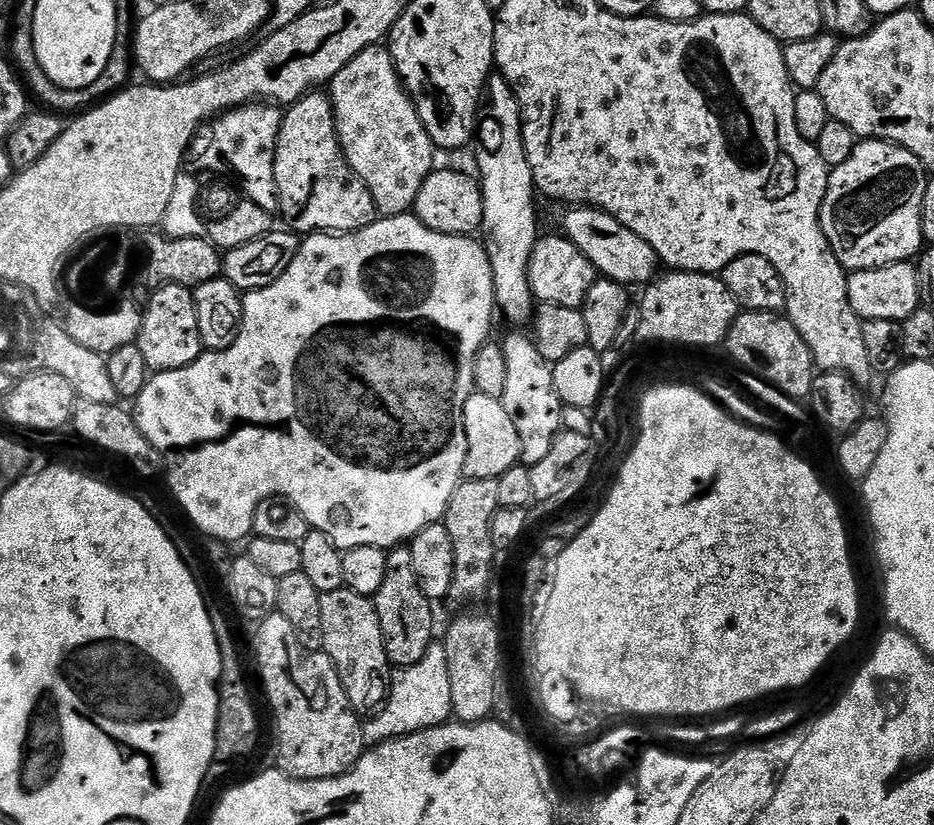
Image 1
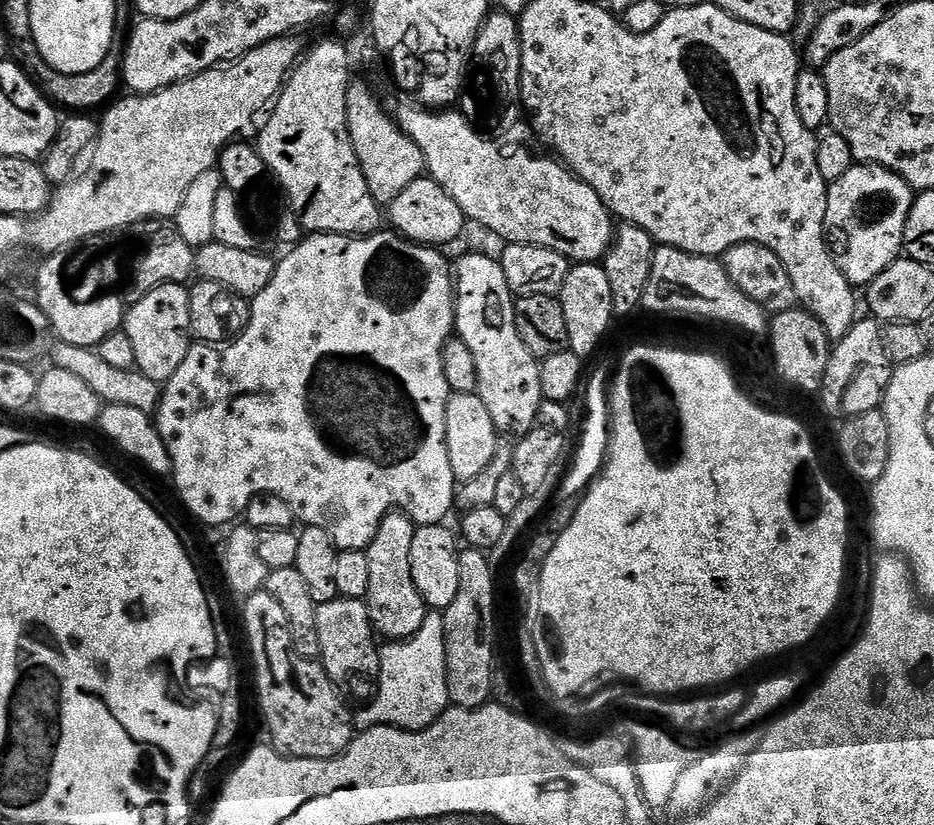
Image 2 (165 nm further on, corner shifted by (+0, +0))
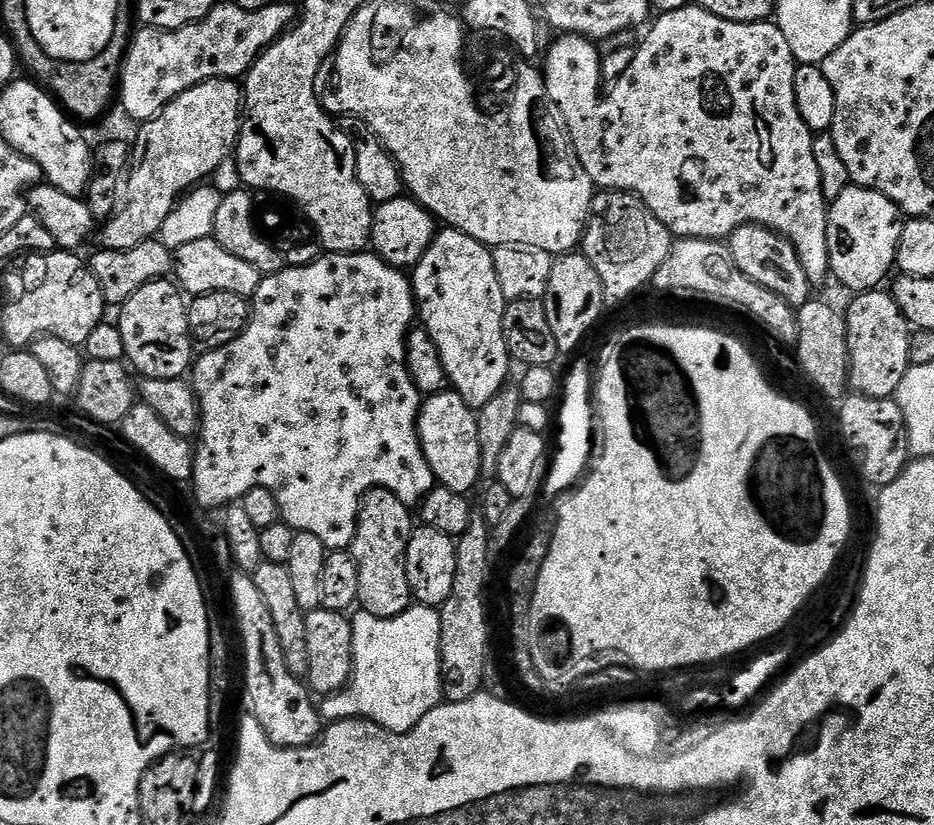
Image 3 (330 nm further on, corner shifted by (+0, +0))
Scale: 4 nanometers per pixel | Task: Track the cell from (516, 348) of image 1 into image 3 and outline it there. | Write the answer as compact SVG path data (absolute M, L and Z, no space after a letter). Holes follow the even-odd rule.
M445 227L437 231L434 242L426 254L411 269L410 279L412 292L416 295L419 323L430 334L434 346L438 346L438 354L442 358L442 366L448 375L448 383L473 410L478 410L498 394L509 383L508 367L514 361L508 355L506 338L502 330L505 299L502 286L498 286L498 274L494 274L494 258L492 248L478 242L456 228Z

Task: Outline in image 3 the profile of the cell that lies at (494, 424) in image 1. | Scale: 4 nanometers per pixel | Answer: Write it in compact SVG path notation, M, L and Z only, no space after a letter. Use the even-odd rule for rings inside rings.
M454 390L439 392L423 401L416 433L439 487L468 494L476 483L481 483L482 450L478 446L476 412Z

